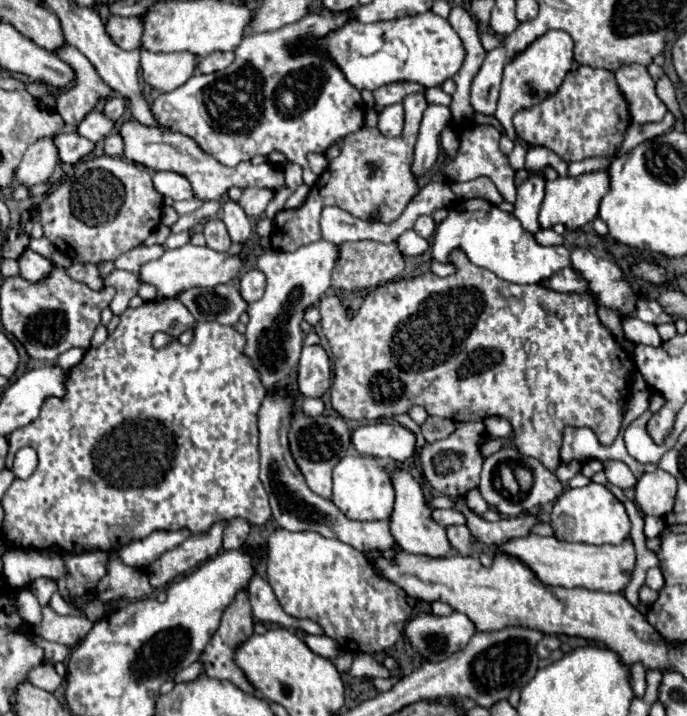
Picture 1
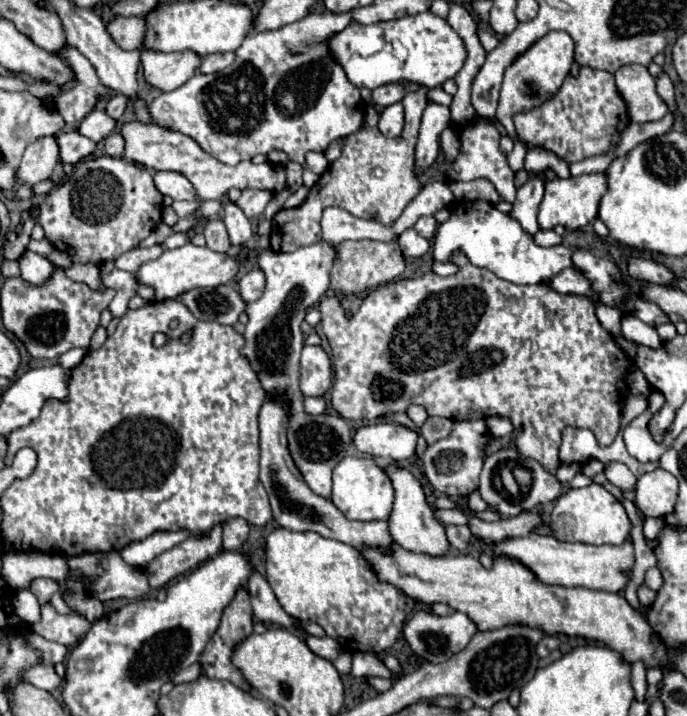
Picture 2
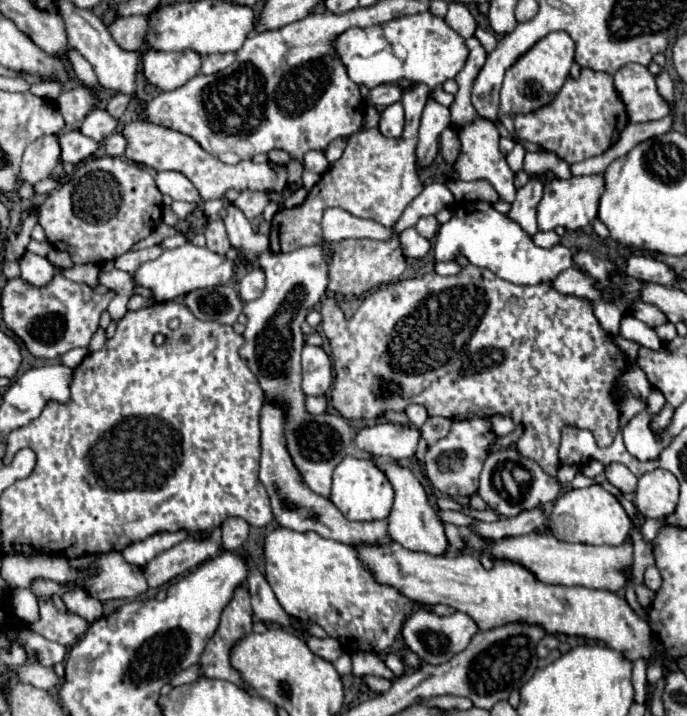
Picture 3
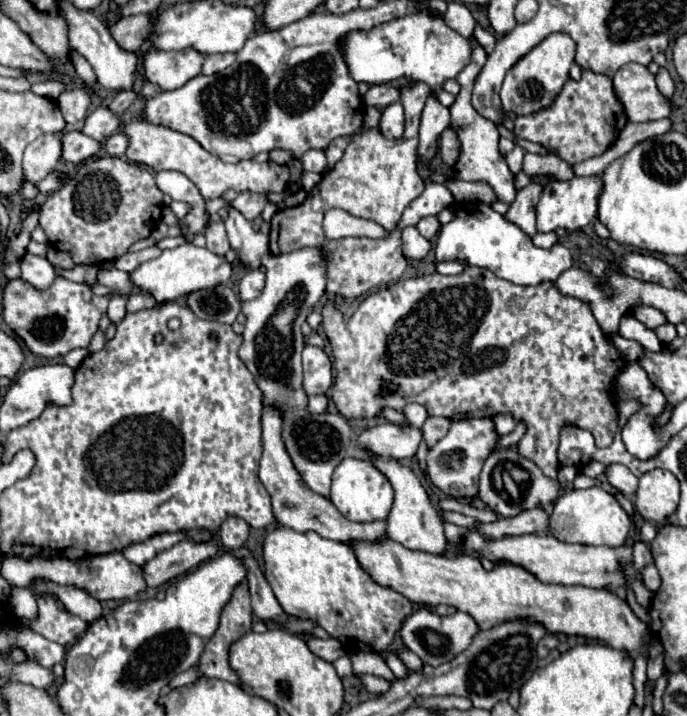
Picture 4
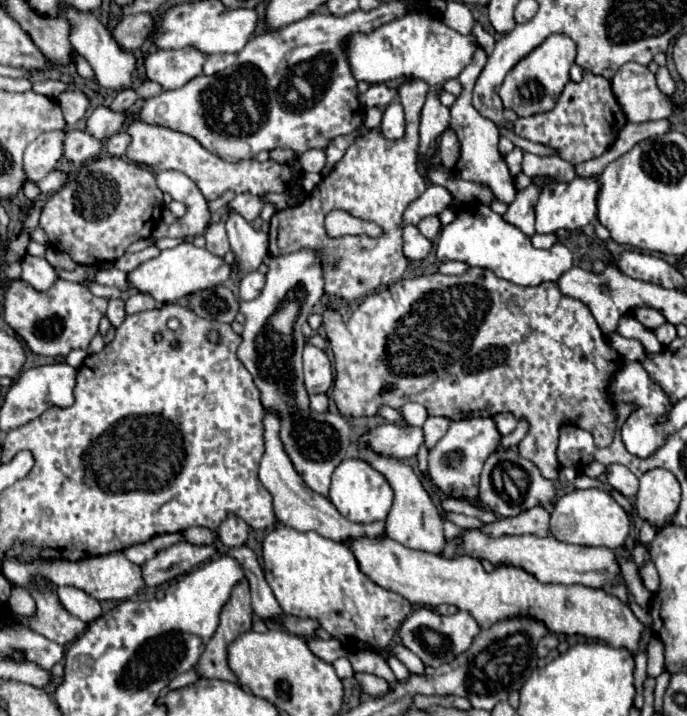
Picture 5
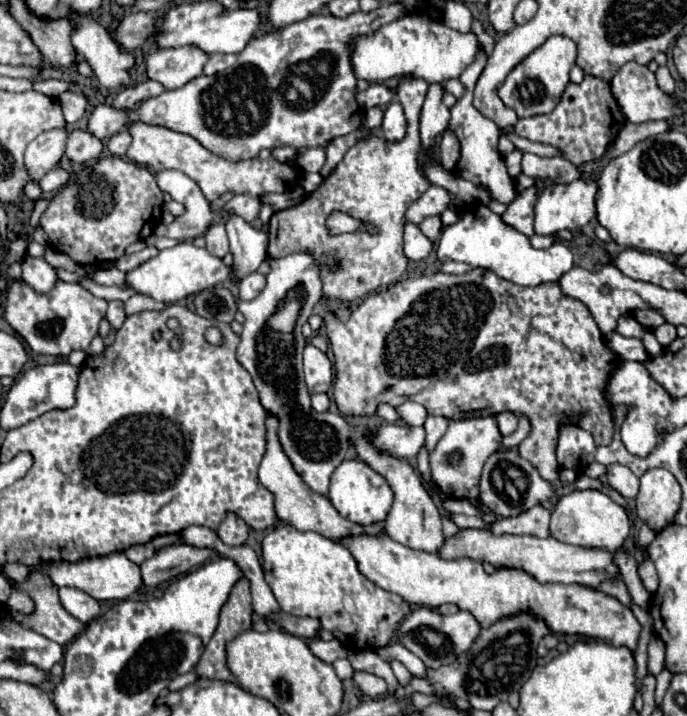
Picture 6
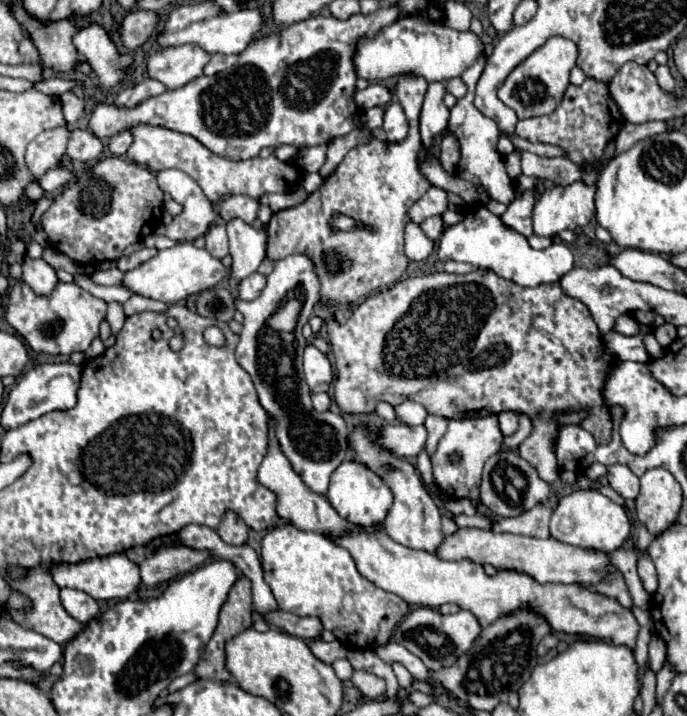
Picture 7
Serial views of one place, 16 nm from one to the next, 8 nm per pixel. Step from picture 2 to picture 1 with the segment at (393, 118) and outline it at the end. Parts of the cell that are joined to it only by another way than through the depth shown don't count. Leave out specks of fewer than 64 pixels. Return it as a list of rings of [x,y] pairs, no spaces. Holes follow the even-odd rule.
[[[392,104],[392,106],[380,110],[378,130],[384,136],[400,136],[402,128],[404,128],[404,108],[402,108],[402,104]]]

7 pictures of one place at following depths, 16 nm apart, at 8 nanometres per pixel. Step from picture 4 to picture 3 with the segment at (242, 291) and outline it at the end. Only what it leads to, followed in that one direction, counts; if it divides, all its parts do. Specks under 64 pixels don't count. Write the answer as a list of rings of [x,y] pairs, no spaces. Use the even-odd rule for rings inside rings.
[[[250,270],[238,284],[238,294],[244,302],[256,300],[264,290],[264,272],[262,270]]]

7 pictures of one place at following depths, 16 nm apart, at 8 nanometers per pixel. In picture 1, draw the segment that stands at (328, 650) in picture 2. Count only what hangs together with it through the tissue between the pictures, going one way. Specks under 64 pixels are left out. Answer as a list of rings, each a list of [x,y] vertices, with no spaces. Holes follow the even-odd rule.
[[[306,636],[306,644],[314,654],[328,658],[328,660],[334,660],[340,654],[338,644],[328,636]]]

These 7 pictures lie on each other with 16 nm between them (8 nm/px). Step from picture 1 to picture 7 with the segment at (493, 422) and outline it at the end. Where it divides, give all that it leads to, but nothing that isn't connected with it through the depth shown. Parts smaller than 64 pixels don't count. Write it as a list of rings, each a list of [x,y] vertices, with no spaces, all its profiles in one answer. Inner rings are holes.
[[[500,412],[500,430],[504,436],[512,436],[518,430],[518,414],[514,412]]]

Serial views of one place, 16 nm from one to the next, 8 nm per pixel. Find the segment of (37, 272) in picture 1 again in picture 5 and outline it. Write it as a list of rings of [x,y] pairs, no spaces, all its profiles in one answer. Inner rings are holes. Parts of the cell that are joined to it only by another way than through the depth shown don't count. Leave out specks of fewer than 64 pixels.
[[[26,254],[22,260],[22,280],[28,282],[34,290],[46,292],[56,282],[56,270],[44,260]]]

